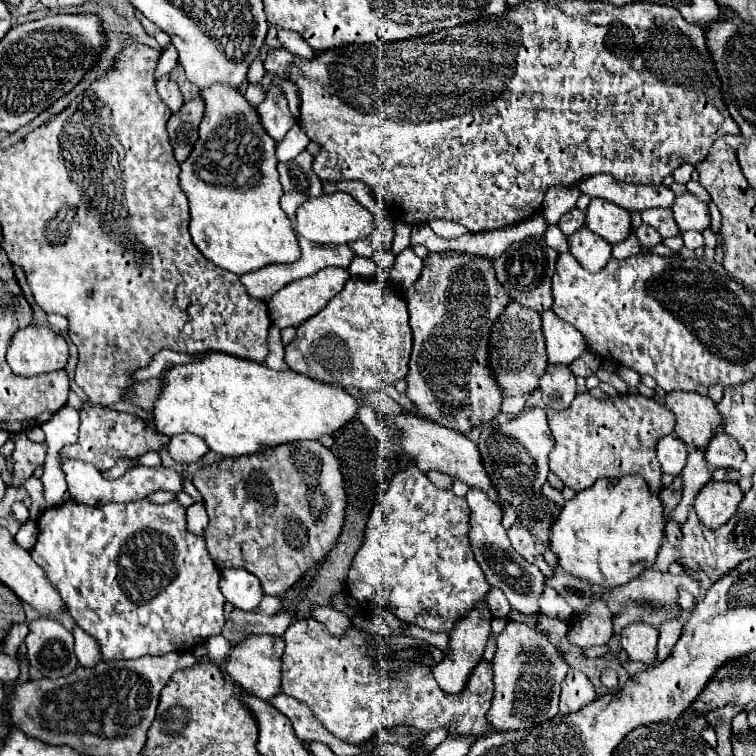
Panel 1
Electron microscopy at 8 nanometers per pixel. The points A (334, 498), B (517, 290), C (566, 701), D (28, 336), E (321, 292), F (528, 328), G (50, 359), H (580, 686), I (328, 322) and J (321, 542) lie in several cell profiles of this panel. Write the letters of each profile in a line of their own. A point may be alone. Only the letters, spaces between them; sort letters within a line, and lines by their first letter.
A J
B
C H
D G
E
F
I

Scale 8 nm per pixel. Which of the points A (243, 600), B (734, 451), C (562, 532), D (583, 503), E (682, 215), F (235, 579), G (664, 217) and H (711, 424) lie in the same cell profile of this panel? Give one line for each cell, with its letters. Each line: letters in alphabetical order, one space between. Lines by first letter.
A F
B
C D
E
G
H

